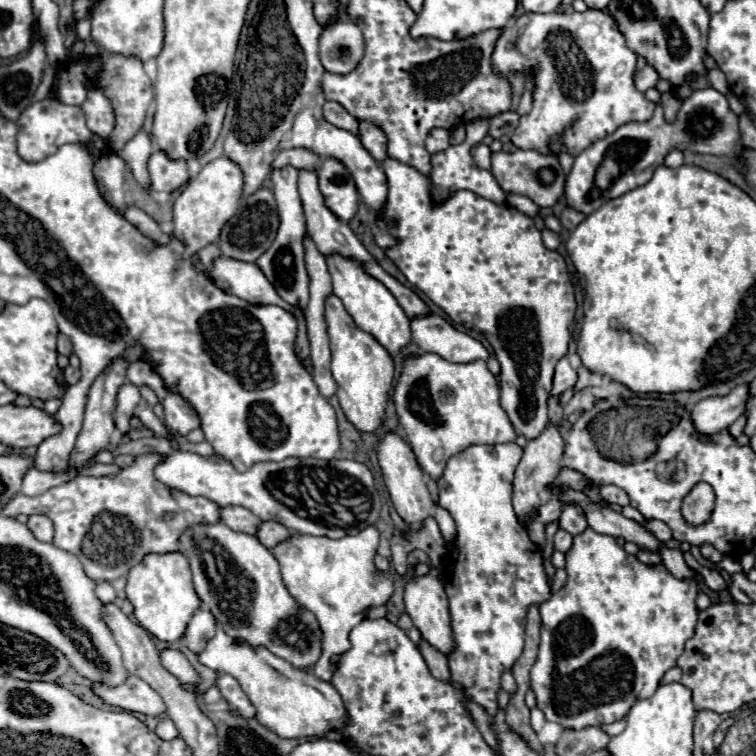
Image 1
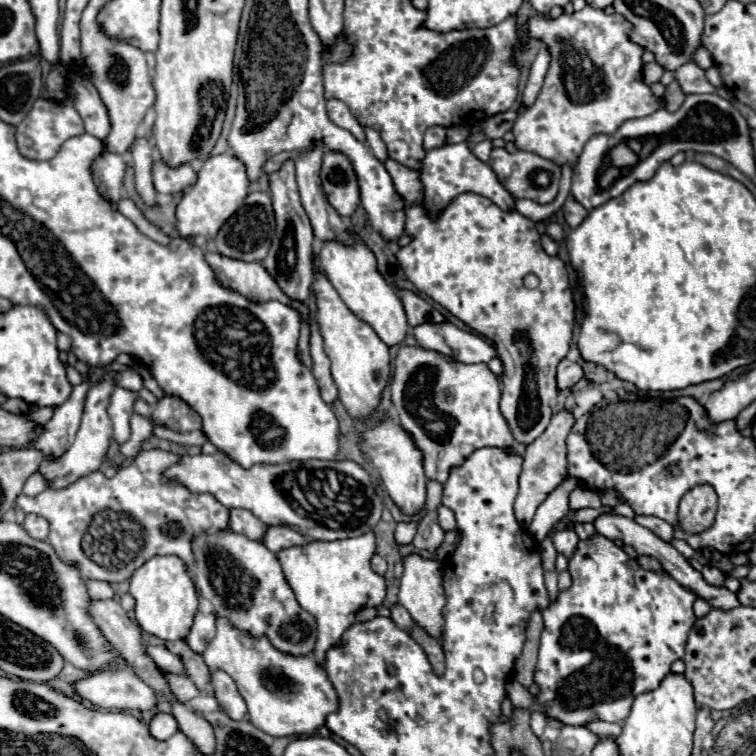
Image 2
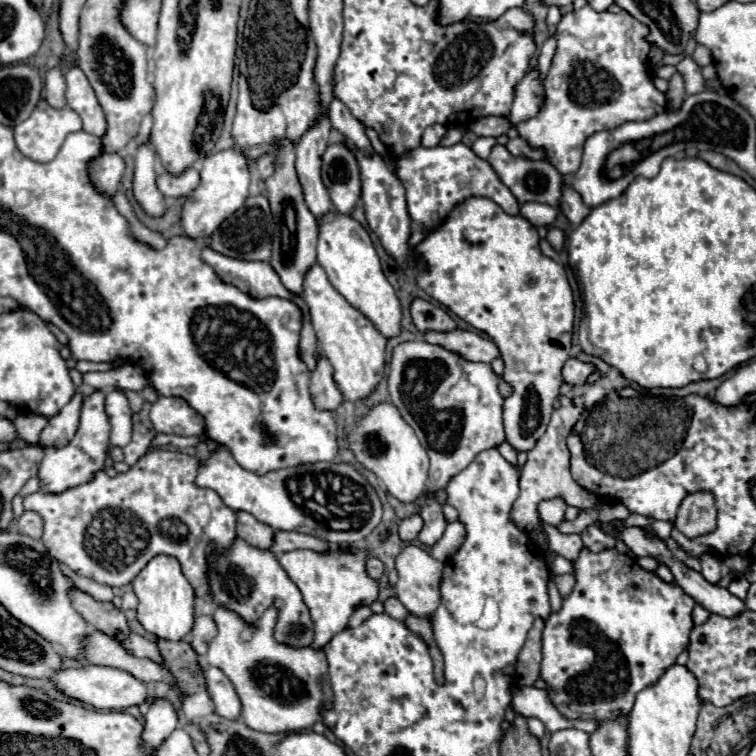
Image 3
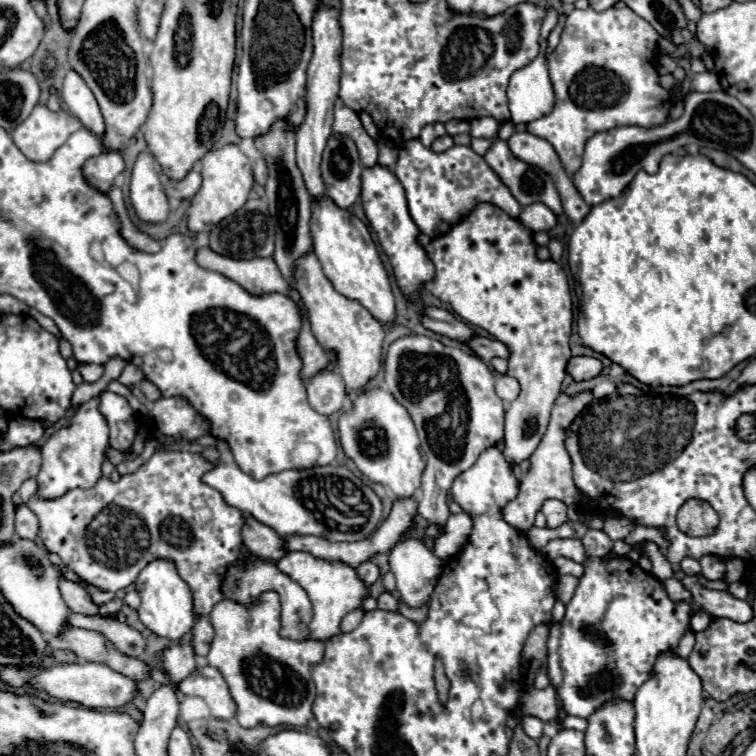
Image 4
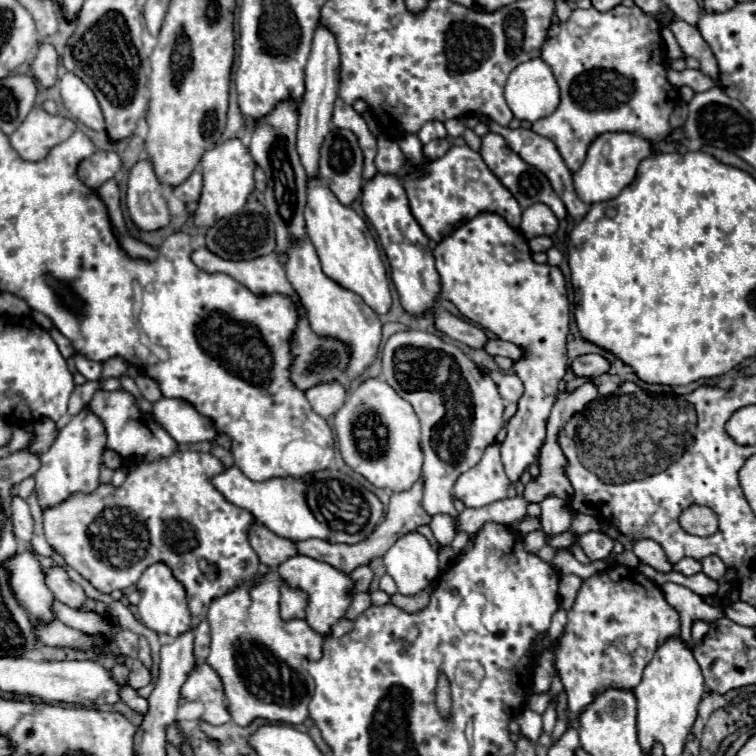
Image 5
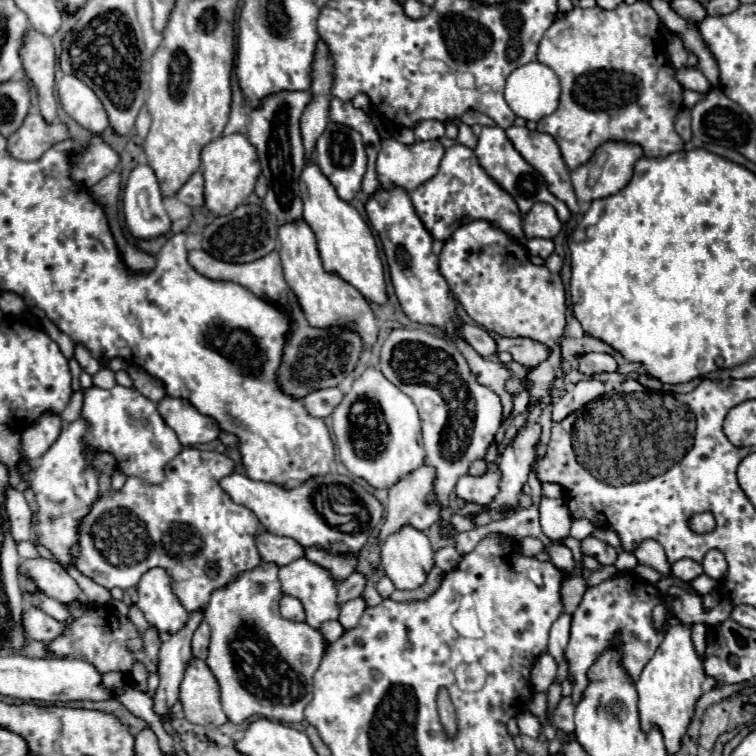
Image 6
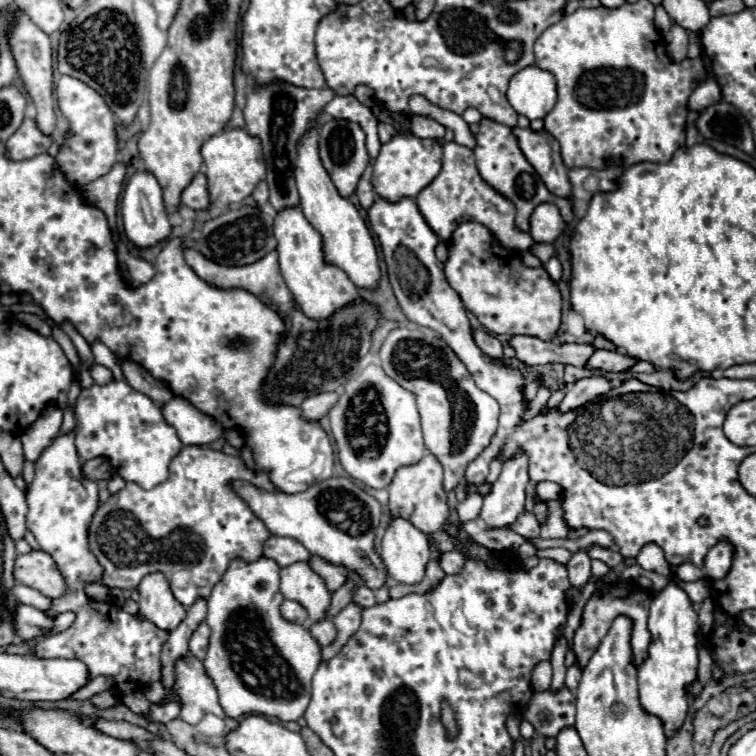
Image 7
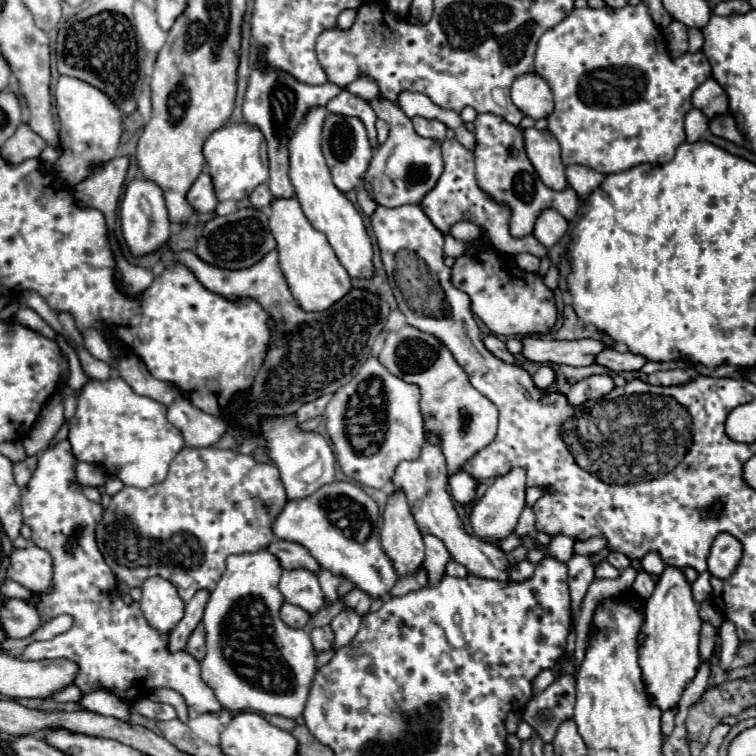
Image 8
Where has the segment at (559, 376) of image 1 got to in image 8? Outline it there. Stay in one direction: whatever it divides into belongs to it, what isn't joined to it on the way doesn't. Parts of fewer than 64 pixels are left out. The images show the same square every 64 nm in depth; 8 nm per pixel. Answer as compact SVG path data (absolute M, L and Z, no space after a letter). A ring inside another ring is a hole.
M606 348L604 352L600 352L600 356L596 356L596 362L608 366L614 372L624 372L624 370L640 370L648 362L648 358L632 352L618 352L614 348Z

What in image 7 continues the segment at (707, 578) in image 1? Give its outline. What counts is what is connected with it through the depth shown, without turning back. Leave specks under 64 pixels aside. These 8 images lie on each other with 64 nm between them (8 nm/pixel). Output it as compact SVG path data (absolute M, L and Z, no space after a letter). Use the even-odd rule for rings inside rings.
M728 540L716 542L710 548L710 552L706 554L706 562L704 562L706 576L712 580L726 578L726 574L730 572L730 566L732 566L732 556L734 556L734 546Z

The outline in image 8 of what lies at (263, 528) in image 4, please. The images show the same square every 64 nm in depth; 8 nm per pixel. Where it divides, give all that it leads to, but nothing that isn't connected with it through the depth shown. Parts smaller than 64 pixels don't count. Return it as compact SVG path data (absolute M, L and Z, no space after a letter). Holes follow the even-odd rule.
M278 540L278 542L272 542L268 548L270 548L272 554L278 556L282 568L286 568L286 570L306 568L306 570L310 570L310 572L314 572L314 574L320 572L320 564L318 564L318 562L310 556L310 552L308 552L304 546L300 546L300 544L292 544L292 542L282 542L282 540Z

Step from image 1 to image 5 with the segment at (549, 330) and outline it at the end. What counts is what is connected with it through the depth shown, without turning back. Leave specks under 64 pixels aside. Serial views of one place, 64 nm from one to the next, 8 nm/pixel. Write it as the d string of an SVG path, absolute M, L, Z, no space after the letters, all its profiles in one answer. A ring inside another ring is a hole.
M484 212L484 216L476 216L476 220L464 222L448 238L444 238L436 246L434 258L436 258L436 270L442 278L442 298L452 300L456 308L462 312L462 316L482 326L484 330L494 332L500 340L508 340L526 348L526 358L514 364L518 378L524 382L524 394L518 400L518 412L508 424L508 436L500 444L504 472L510 484L516 486L524 470L536 460L536 454L546 438L546 420L558 392L558 382L564 378L568 366L566 336L568 336L570 314L568 314L566 280L560 268L554 268L550 264L536 264L532 260L528 240L518 230L508 228L502 216L488 216L488 212Z

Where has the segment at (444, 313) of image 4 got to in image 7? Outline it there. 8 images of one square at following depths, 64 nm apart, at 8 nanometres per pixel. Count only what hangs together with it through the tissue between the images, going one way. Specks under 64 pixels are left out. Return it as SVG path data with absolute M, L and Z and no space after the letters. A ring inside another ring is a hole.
M476 330L474 336L476 336L476 344L478 344L488 356L492 356L492 358L496 358L496 360L502 360L502 342L500 342L496 336L492 336L492 334L488 334L488 332L482 332L482 330Z

